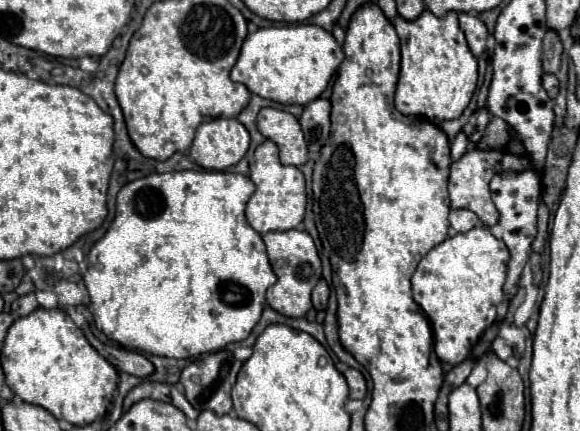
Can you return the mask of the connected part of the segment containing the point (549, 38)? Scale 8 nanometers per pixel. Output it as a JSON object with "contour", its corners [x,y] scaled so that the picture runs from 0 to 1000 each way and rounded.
{"contour":[[[945,67],[934,100],[938,169],[959,169],[966,160],[966,132],[969,132],[969,95],[955,67]]]}

